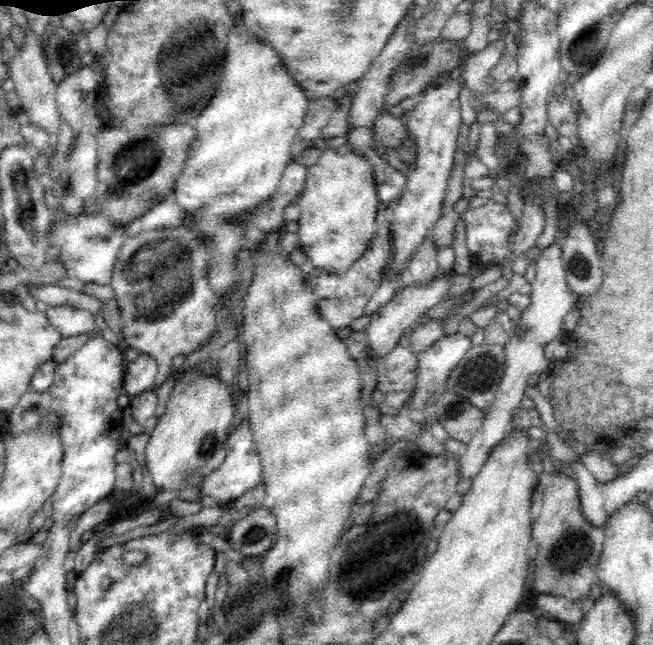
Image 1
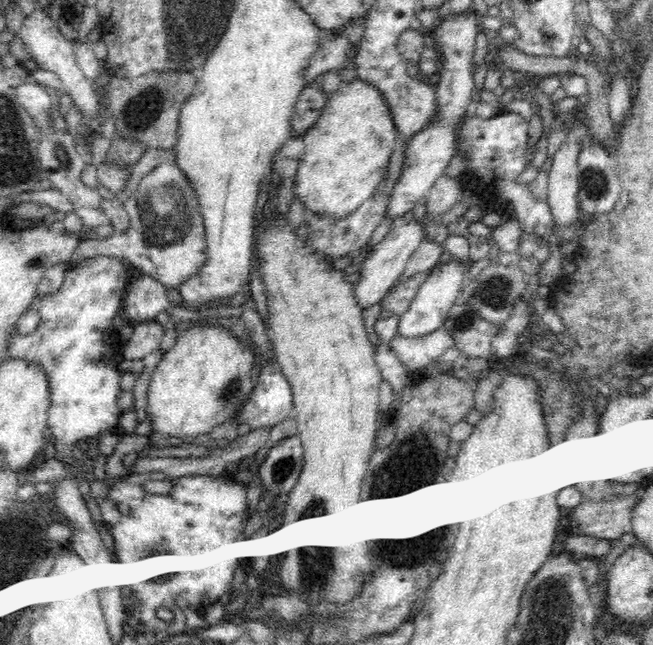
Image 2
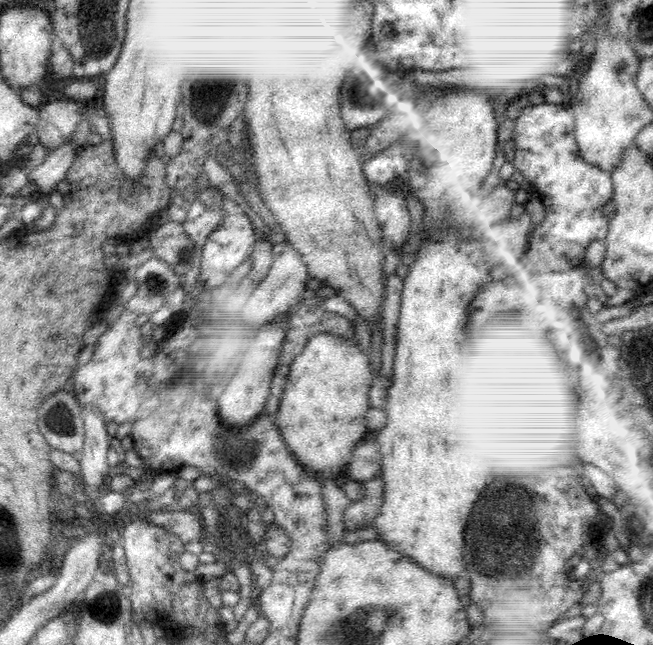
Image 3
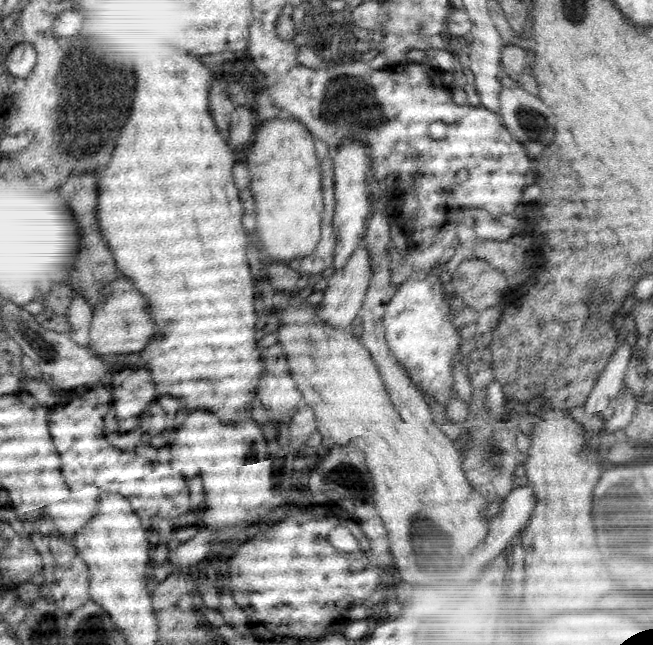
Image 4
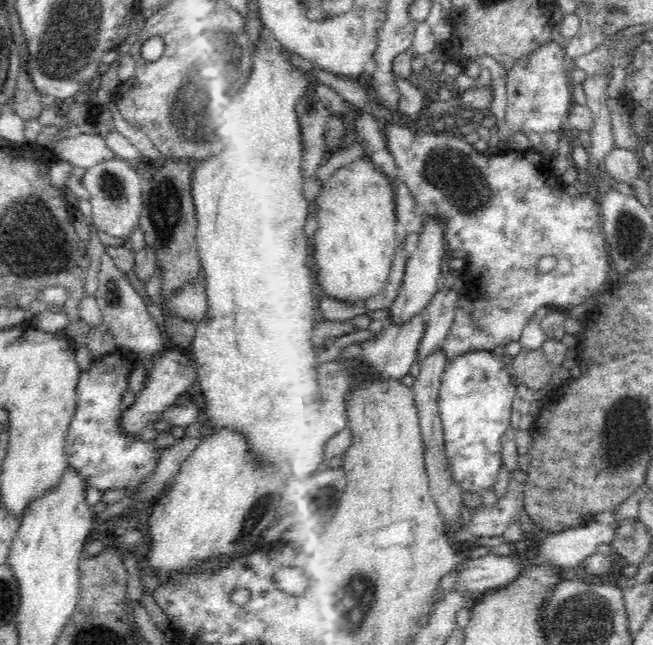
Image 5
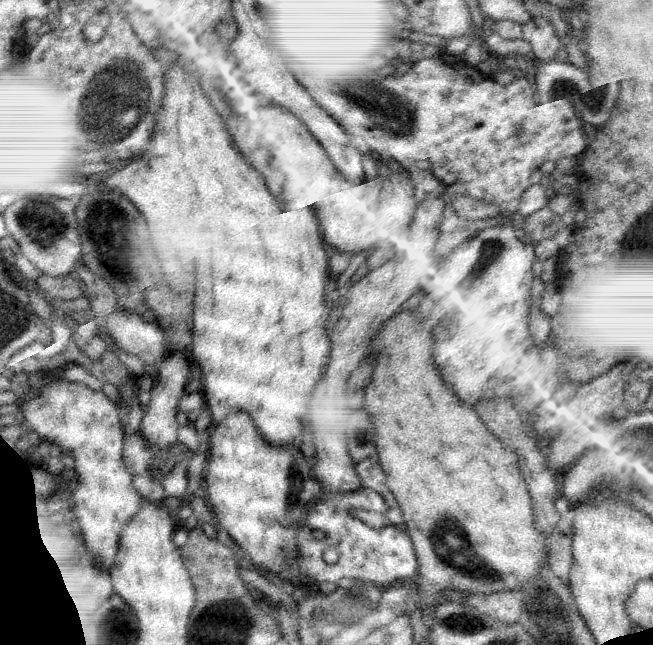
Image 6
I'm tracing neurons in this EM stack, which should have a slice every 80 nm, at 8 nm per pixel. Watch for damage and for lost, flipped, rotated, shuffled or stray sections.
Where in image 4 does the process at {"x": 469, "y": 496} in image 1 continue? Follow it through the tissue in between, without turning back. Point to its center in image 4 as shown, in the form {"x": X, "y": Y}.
{"x": 563, "y": 568}

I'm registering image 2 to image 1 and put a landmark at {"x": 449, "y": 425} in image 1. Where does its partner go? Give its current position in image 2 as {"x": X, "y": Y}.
{"x": 453, "y": 340}

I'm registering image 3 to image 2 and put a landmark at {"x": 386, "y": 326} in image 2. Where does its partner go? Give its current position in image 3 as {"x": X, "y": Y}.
{"x": 261, "y": 239}

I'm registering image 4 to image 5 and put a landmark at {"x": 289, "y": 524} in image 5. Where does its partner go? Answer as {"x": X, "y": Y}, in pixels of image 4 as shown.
{"x": 315, "y": 492}

